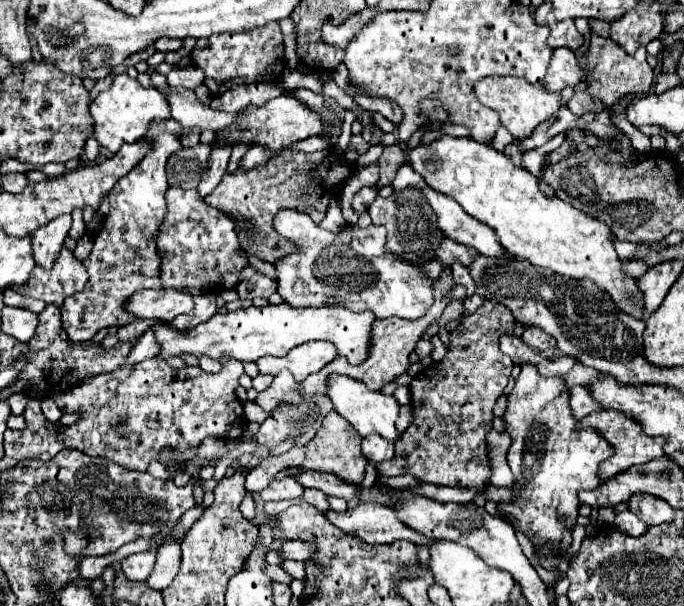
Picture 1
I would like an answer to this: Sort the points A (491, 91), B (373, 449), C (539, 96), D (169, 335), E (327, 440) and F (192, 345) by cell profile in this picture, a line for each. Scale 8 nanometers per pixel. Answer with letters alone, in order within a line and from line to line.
A C
B
D F
E

